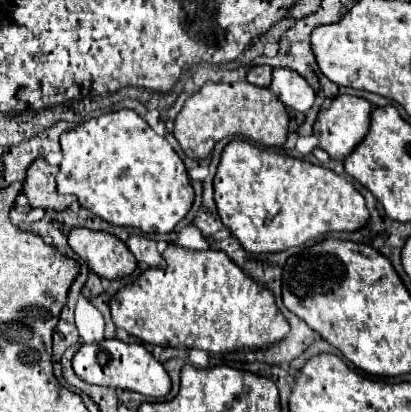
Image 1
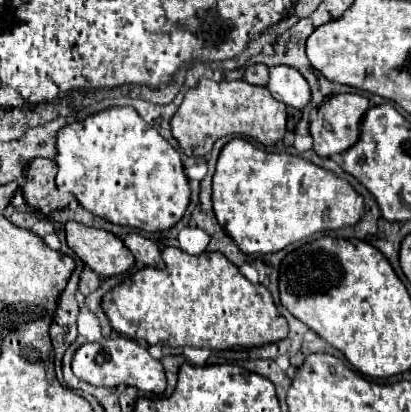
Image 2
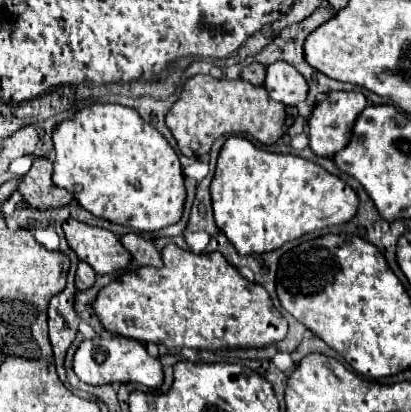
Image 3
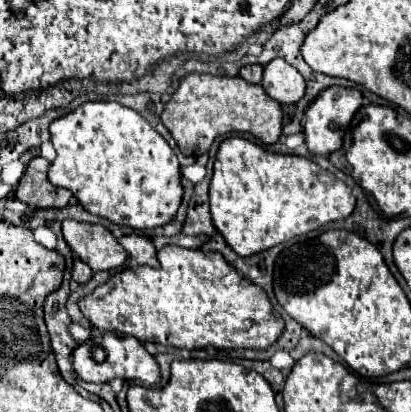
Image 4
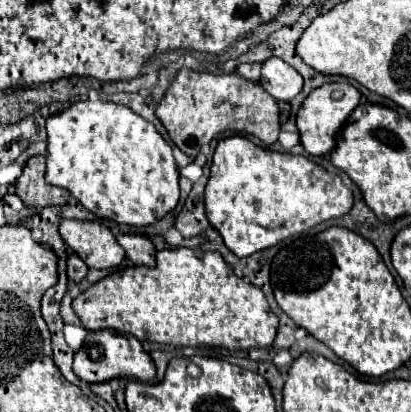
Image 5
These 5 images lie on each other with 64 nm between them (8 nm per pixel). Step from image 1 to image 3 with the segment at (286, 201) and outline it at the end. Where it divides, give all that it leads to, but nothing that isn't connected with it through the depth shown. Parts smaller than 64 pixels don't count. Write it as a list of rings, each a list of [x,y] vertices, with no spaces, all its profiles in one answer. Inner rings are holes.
[[[230,136],[220,150],[216,172],[212,178],[212,204],[214,204],[214,220],[234,244],[240,256],[246,254],[264,254],[278,250],[290,240],[296,240],[304,234],[346,224],[354,218],[358,210],[358,196],[356,192],[338,176],[326,172],[322,166],[304,160],[292,154],[274,154],[260,150],[250,140],[240,136]]]

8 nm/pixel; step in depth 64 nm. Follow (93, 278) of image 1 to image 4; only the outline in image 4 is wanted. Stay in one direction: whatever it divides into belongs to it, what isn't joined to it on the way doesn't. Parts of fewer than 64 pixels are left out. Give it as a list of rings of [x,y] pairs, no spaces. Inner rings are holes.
[[[80,258],[74,260],[74,270],[72,270],[72,278],[78,284],[86,284],[92,278],[92,268],[88,264],[84,264]]]

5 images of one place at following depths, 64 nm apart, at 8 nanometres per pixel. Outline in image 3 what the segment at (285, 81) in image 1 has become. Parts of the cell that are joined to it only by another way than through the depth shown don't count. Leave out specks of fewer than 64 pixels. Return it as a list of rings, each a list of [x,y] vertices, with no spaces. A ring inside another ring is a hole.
[[[276,62],[266,68],[266,82],[264,88],[268,94],[286,106],[298,106],[306,100],[308,84],[304,76],[290,64]]]

